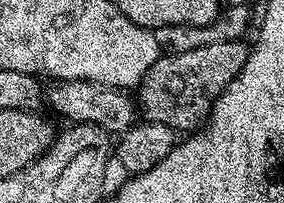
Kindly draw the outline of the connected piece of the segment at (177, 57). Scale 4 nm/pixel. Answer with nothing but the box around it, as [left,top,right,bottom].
[136,39,248,131]

